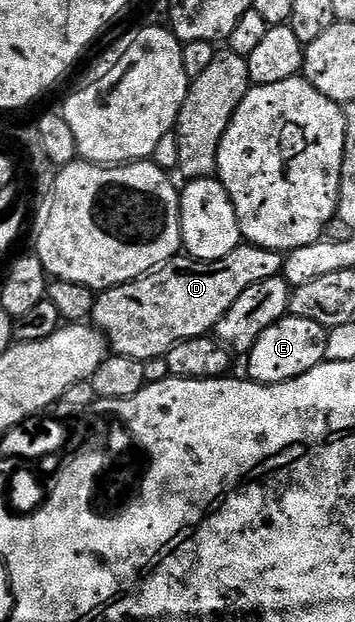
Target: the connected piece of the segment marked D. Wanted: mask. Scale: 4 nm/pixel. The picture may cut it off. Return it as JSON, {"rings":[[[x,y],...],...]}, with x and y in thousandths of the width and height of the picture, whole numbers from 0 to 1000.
{"rings":[[[690,389],[654,402],[654,408],[617,418],[583,421],[493,415],[386,453],[296,465],[310,479],[293,482],[299,492],[262,498],[259,514],[273,532],[287,535],[307,564],[324,572],[375,574],[389,532],[411,534],[423,527],[417,516],[389,516],[389,489],[406,500],[423,502],[462,539],[490,540],[479,543],[513,543],[527,535],[535,540],[575,540],[586,531],[611,529],[620,511],[631,511],[654,486],[665,486],[665,479],[676,479],[699,460],[721,460],[721,453],[786,442],[797,416],[797,407],[724,399],[718,392]]]}

